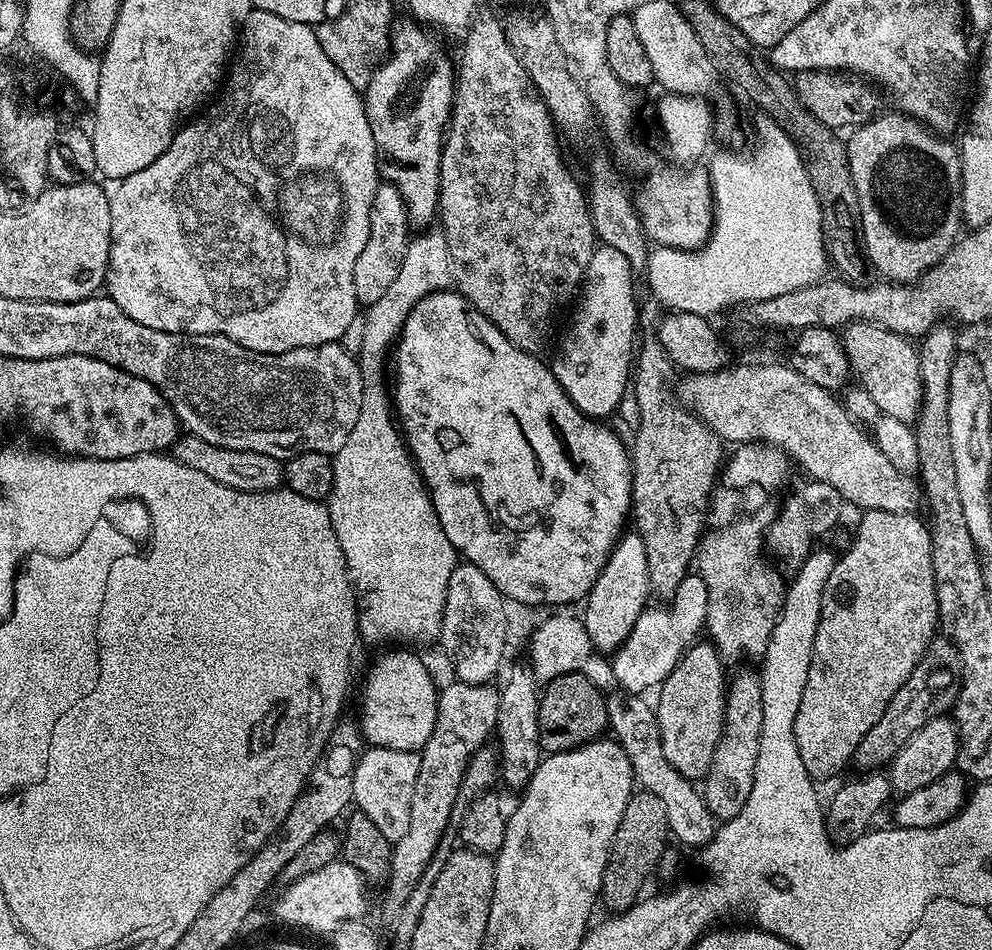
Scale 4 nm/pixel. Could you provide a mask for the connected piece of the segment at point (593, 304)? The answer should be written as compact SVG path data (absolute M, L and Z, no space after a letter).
M600 244L592 249L592 257L584 271L584 283L578 289L580 305L572 316L572 325L556 352L556 357L550 360L554 378L563 386L565 394L574 402L574 406L582 414L593 418L608 418L620 404L624 396L624 387L630 384L630 369L634 364L634 345L638 333L638 299L632 289L634 270L626 262L626 254L614 250L609 244Z

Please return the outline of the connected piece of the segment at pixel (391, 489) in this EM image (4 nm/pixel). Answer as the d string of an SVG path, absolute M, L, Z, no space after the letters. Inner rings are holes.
M435 231L413 235L409 239L406 258L402 258L394 283L387 288L386 294L382 294L382 298L378 298L378 302L367 305L365 316L363 313L364 329L360 332L358 351L360 373L364 379L362 410L358 410L358 422L354 422L354 430L350 430L346 446L332 456L334 484L326 503L334 534L338 534L338 546L342 546L342 554L346 558L348 577L356 593L356 623L361 641L409 640L412 644L439 641L447 586L450 574L458 565L457 550L450 538L446 538L442 522L438 522L428 487L420 477L398 427L389 385L388 388L384 385L384 359L387 356L389 359L410 310L414 310L414 306L418 306L418 302L431 292L443 292L453 287L446 238L443 231Z

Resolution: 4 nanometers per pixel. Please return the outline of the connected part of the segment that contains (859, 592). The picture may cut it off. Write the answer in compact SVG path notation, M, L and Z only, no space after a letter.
M867 509L863 513L860 525L856 528L856 537L852 545L843 553L839 553L834 570L830 570L830 578L826 578L826 586L822 590L822 610L818 618L818 630L814 634L814 650L810 658L810 670L806 674L806 690L802 690L802 702L798 702L798 718L794 718L794 738L798 746L798 754L802 754L802 762L812 776L813 781L828 780L836 776L844 767L849 767L852 755L858 750L858 742L866 738L870 726L882 718L882 710L890 706L890 698L898 694L898 686L910 678L910 670L918 666L922 654L932 637L938 632L938 602L936 601L936 583L934 582L934 562L932 561L932 533L929 525L919 519L919 515L910 512L891 512L890 510Z

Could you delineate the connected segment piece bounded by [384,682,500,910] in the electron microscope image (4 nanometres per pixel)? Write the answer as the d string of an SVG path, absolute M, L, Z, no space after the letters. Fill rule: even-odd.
M451 683L445 688L443 685L436 697L434 734L430 734L426 746L419 751L420 769L418 782L414 782L414 798L410 802L410 826L405 836L395 841L392 850L392 868L386 881L388 893L384 896L384 904L391 910L405 905L427 863L434 857L439 840L451 823L451 810L467 764L478 749L489 743L496 727L500 693L491 683Z

